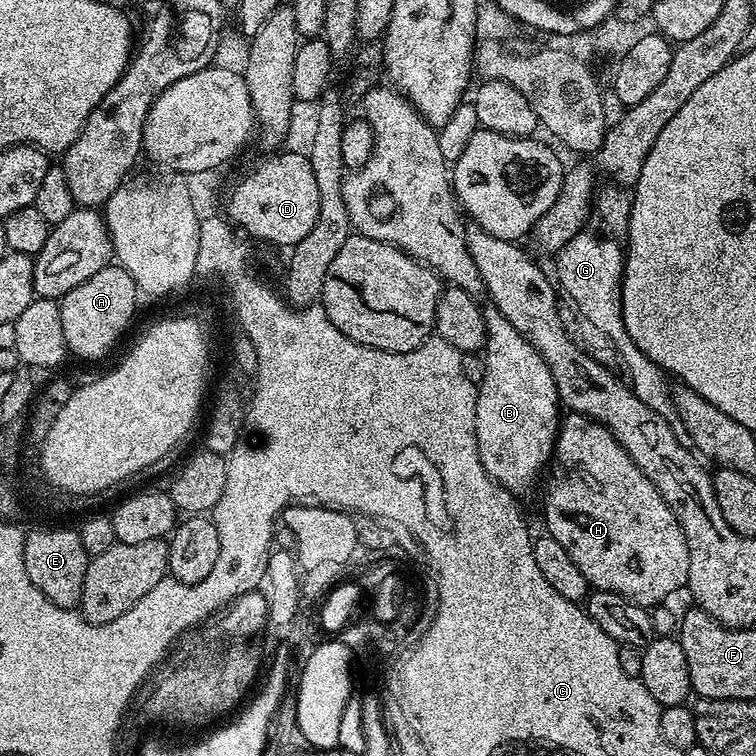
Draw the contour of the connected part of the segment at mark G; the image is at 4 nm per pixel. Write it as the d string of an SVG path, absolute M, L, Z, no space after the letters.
M583 230L570 238L555 253L557 276L555 279L558 281L559 291L563 295L565 292L576 303L576 308L584 315L585 322L594 331L600 332L596 334L608 341L618 360L620 356L625 370L628 371L626 380L633 394L642 402L646 402L646 406L650 406L650 410L662 414L662 418L666 418L666 422L670 422L670 430L674 430L674 438L678 438L682 442L682 446L692 448L690 434L686 434L686 426L682 426L682 418L678 418L678 410L674 410L670 386L664 382L666 373L654 362L650 362L650 358L646 358L646 354L642 354L642 350L638 350L638 346L634 346L630 334L626 334L626 326L622 318L622 302L620 301L625 249L607 235L599 235L595 236L590 230Z

